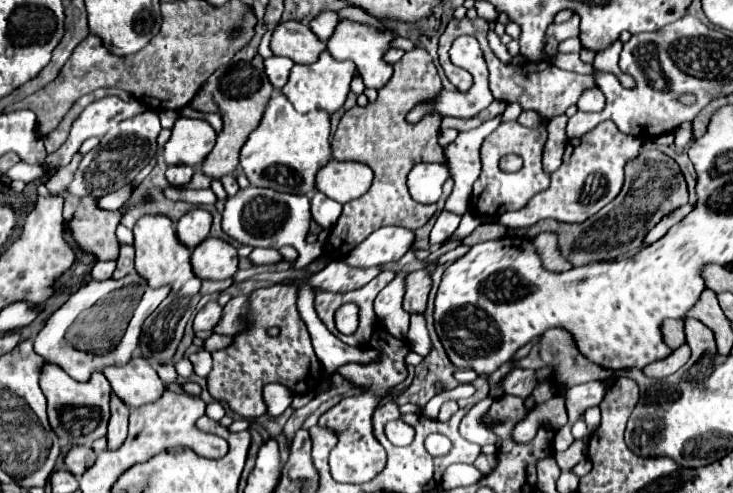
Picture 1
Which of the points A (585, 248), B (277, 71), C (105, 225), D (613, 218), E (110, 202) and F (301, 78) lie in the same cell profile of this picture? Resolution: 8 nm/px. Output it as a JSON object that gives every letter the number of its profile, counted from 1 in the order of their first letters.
{"A":1,"B":2,"C":3,"D":1,"E":4,"F":5}

